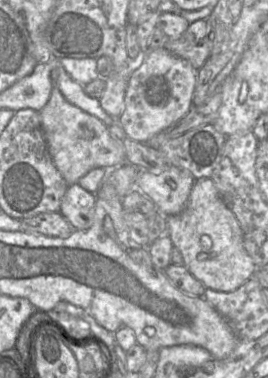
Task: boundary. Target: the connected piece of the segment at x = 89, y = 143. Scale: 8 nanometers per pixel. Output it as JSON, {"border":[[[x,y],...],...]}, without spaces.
{"border":[[[53,69],[51,95],[39,113],[48,152],[66,183],[78,184],[78,180],[94,168],[114,169],[124,164],[123,142],[113,138],[108,126],[97,117],[69,103],[58,89],[58,77],[58,70]]]}

